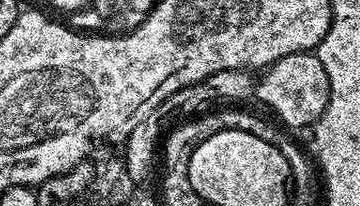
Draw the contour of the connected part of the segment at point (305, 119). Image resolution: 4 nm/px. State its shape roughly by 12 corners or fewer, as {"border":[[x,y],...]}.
{"border":[[318,52],[262,70],[253,97],[288,130],[311,127],[329,101]]}

